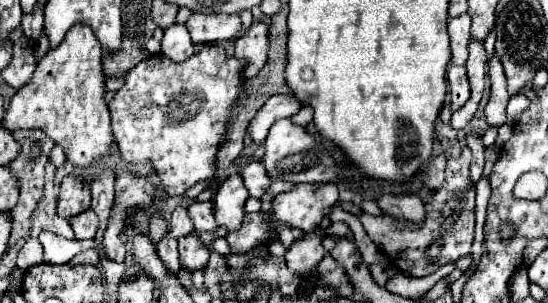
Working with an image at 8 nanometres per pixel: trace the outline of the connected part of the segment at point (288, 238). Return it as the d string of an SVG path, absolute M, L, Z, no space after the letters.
M277 225L279 231L279 239L285 245L285 249L289 249L297 239L301 239L305 233L301 229L293 229L293 227L285 227L285 225Z

